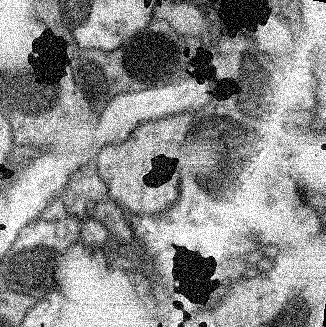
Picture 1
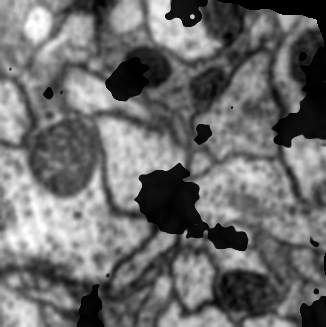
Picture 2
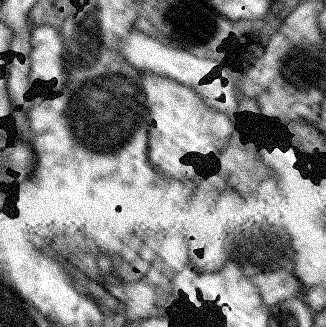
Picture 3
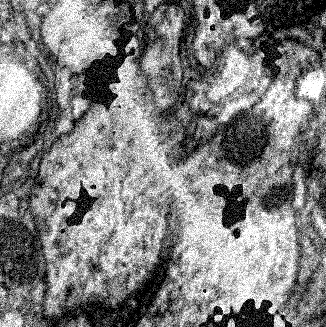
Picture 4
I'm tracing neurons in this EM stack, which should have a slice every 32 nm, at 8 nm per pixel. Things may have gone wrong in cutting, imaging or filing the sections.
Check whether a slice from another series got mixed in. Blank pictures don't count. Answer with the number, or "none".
4

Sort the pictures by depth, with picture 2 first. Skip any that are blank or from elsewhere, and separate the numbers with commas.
2, 3, 1

